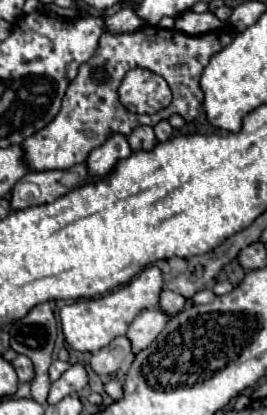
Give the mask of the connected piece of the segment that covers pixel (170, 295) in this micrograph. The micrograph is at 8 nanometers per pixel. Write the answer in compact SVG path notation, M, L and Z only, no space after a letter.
M162 290L162 294L160 294L160 308L164 310L164 312L168 312L170 316L174 316L174 314L178 314L182 308L186 306L186 298L182 296L182 294L178 294L178 292L172 292L172 290Z

